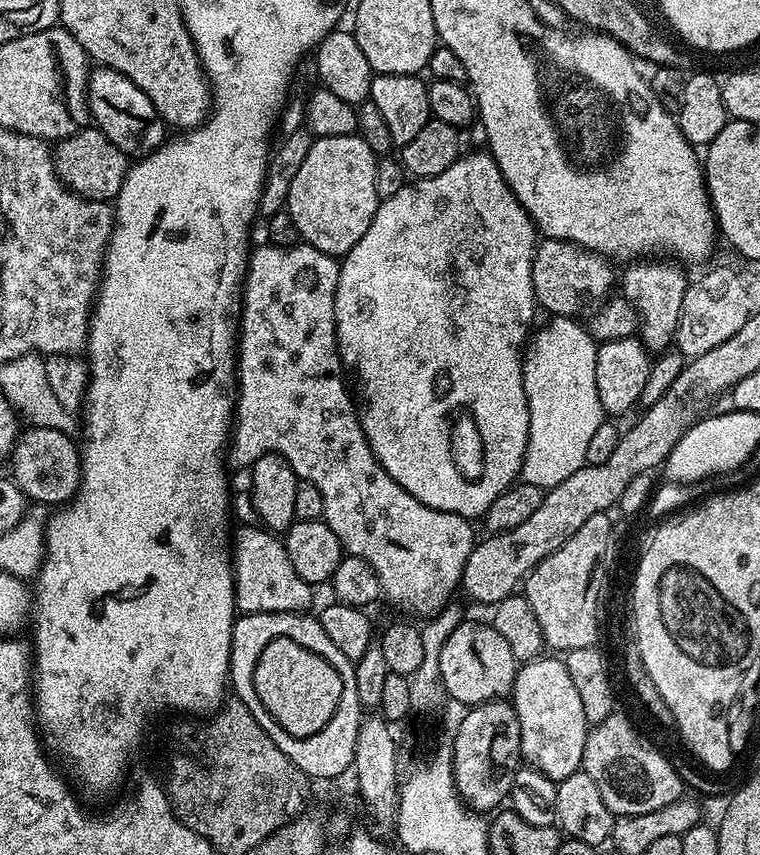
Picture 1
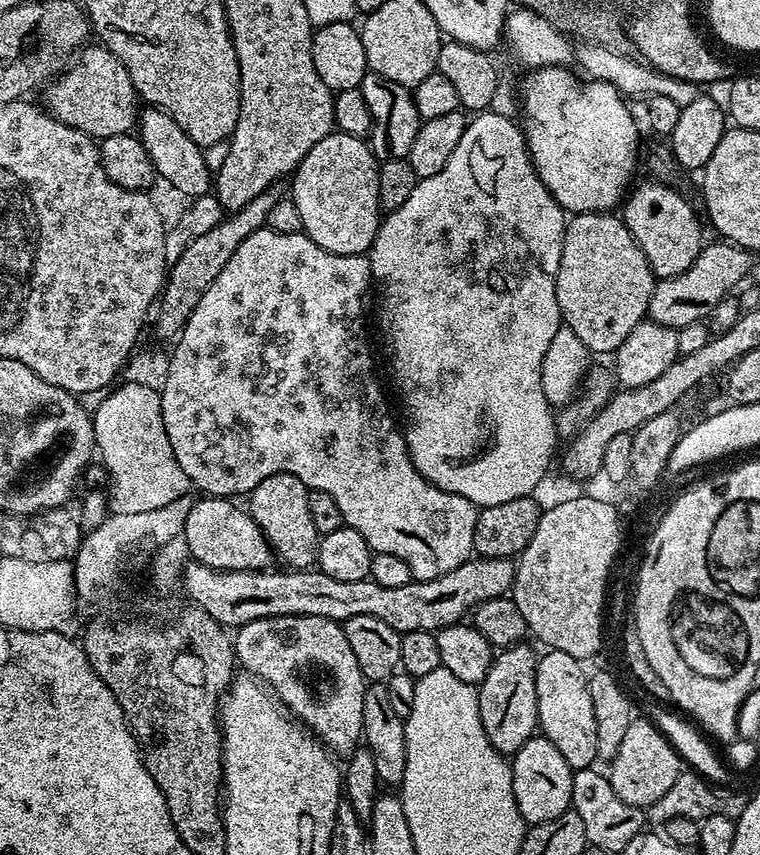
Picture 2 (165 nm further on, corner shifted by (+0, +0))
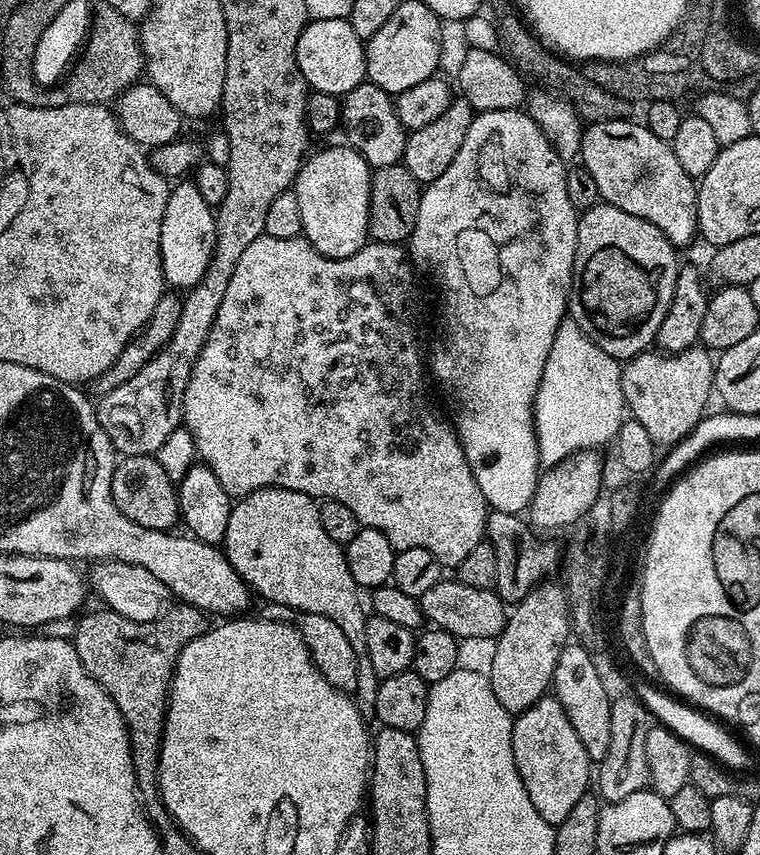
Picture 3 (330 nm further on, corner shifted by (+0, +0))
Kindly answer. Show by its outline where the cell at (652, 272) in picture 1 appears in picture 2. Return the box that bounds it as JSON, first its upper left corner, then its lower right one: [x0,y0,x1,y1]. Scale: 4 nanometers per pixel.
[622,182,702,280]

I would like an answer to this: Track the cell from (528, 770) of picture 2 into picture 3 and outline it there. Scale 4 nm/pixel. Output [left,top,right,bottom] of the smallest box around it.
[512,694,594,826]

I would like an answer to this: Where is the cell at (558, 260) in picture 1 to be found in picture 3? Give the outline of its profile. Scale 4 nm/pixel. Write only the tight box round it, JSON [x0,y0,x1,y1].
[568,202,682,362]

